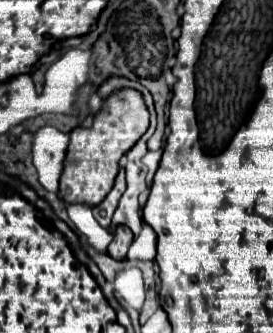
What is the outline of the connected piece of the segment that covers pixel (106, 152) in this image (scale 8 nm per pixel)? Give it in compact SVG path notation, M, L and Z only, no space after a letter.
M117 89L103 99L101 109L93 117L91 127L75 127L69 133L69 147L65 167L59 183L59 195L65 203L89 203L97 205L111 191L111 185L119 171L119 159L133 147L135 141L149 127L149 111L143 95L137 89Z

